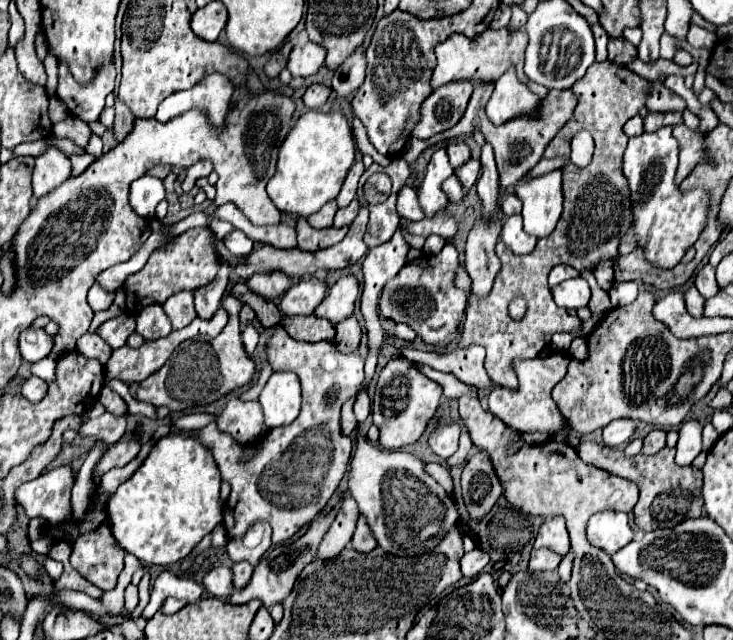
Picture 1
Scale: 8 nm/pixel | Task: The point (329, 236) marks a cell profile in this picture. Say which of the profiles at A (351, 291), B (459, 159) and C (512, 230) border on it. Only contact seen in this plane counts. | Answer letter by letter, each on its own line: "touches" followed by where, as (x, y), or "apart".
A: apart
B: apart
C: apart

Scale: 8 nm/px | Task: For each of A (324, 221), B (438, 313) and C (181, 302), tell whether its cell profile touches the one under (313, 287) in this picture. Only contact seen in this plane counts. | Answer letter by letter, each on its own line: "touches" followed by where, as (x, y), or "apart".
A: apart
B: apart
C: apart

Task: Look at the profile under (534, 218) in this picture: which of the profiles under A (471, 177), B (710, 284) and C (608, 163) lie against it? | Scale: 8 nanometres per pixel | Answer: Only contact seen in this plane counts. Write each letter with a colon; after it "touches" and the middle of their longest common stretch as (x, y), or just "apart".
A: apart
B: apart
C: touches (562, 206)

